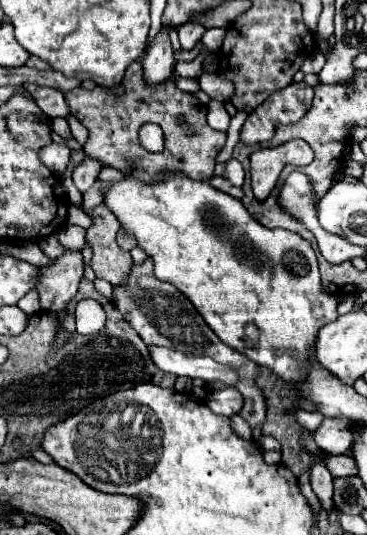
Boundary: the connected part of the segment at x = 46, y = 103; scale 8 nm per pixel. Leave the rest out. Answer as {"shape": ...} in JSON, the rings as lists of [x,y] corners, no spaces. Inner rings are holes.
{"shape":[[[27,83],[25,89],[35,99],[35,103],[41,107],[41,111],[49,117],[65,117],[69,115],[69,107],[65,103],[65,97],[61,91],[53,87],[39,87],[33,83]]]}

